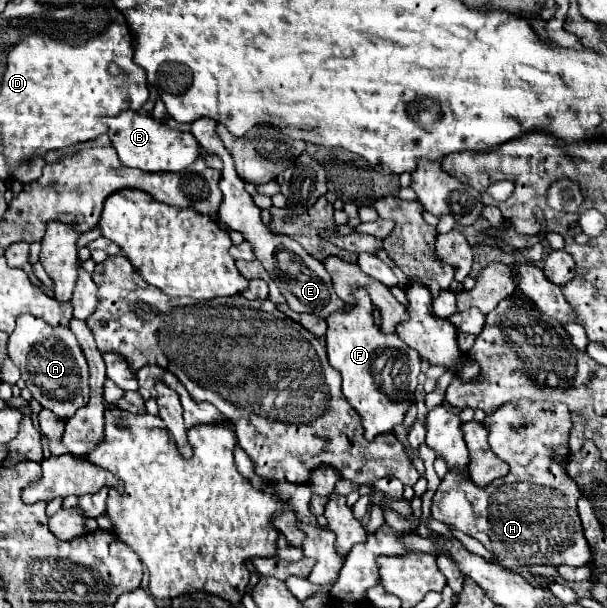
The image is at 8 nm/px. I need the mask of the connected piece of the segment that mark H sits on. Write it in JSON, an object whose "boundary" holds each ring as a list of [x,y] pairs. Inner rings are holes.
{"boundary":[[[523,400],[523,402],[519,402],[519,404],[501,406],[501,410],[495,410],[491,416],[487,416],[485,422],[487,422],[487,430],[489,430],[489,446],[491,446],[491,450],[493,450],[501,460],[505,460],[505,462],[509,464],[509,468],[511,468],[509,474],[507,474],[505,478],[499,478],[497,482],[491,482],[491,484],[485,486],[485,488],[479,488],[479,486],[475,486],[473,482],[465,482],[465,478],[457,478],[457,474],[449,474],[449,472],[447,472],[445,480],[441,480],[441,484],[439,484],[439,488],[437,488],[435,496],[433,496],[431,516],[433,516],[435,520],[447,524],[447,526],[453,526],[453,528],[457,528],[457,530],[461,530],[461,532],[465,532],[465,534],[477,538],[477,540],[493,554],[493,558],[497,560],[497,564],[507,566],[509,570],[517,570],[519,566],[539,564],[539,556],[543,556],[545,564],[553,564],[553,566],[559,566],[559,564],[585,566],[585,564],[589,564],[589,558],[591,558],[591,554],[589,554],[589,544],[585,542],[585,536],[583,536],[583,530],[581,530],[581,518],[579,518],[579,514],[577,514],[577,500],[581,498],[581,492],[577,490],[577,484],[567,476],[565,466],[561,466],[561,464],[557,464],[557,462],[551,460],[553,450],[555,450],[557,446],[561,446],[561,442],[565,442],[565,446],[567,446],[567,440],[569,440],[571,414],[569,414],[567,406],[561,404],[561,402],[541,402],[541,404],[535,404],[535,402],[525,402],[525,400]]]}

